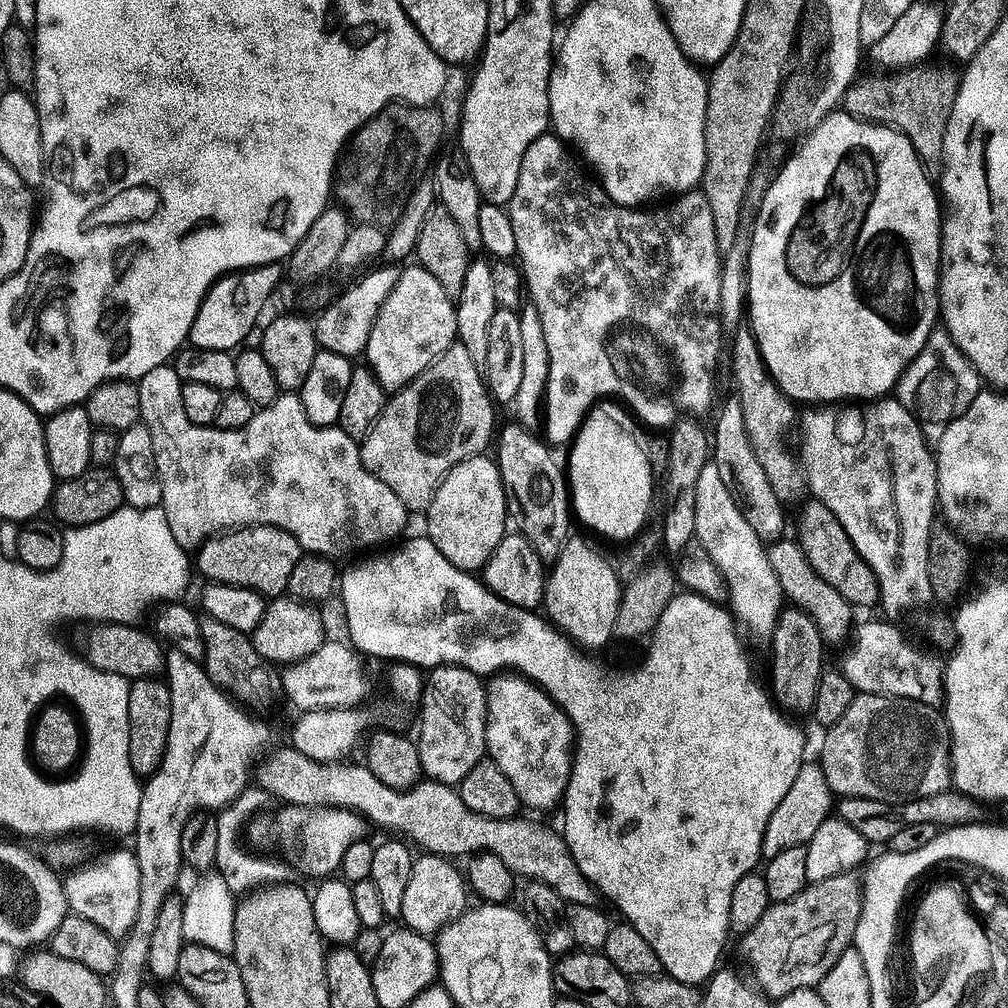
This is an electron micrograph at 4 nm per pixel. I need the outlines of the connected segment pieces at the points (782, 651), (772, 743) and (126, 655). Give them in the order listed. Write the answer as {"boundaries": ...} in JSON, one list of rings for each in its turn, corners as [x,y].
{"boundaries":[[[[795,606],[783,609],[777,622],[771,629],[772,632],[772,682],[776,686],[774,688],[775,697],[778,704],[785,713],[805,712],[811,714],[814,710],[814,702],[818,698],[818,682],[822,678],[822,674],[826,671],[824,664],[824,651],[826,645],[822,634],[818,630],[818,626],[814,622],[811,613],[804,612]]],[[[677,594],[656,623],[656,629],[652,631],[647,645],[648,657],[642,660],[644,676],[640,676],[640,728],[636,728],[636,740],[640,740],[640,756],[612,756],[612,724],[608,724],[608,720],[596,720],[596,724],[592,724],[592,728],[588,728],[588,732],[584,732],[583,738],[578,740],[572,776],[562,801],[562,833],[578,869],[600,896],[605,901],[609,900],[624,915],[621,917],[634,930],[638,930],[646,942],[650,942],[658,954],[661,969],[678,982],[693,986],[707,985],[721,967],[720,955],[724,952],[724,943],[730,937],[730,898],[734,898],[734,886],[738,886],[742,878],[753,875],[755,868],[752,867],[761,862],[767,824],[794,786],[798,772],[806,761],[803,730],[788,721],[791,719],[778,707],[769,689],[767,692],[756,681],[752,664],[744,653],[744,644],[736,628],[737,621],[727,607],[702,596]]],[[[127,624],[95,625],[90,634],[90,655],[88,661],[100,672],[114,673],[134,681],[130,687],[130,758],[132,769],[141,778],[149,778],[158,772],[167,750],[167,740],[171,728],[171,690],[163,679],[136,680],[150,678],[166,667],[166,652],[161,641],[150,632]]]]}

